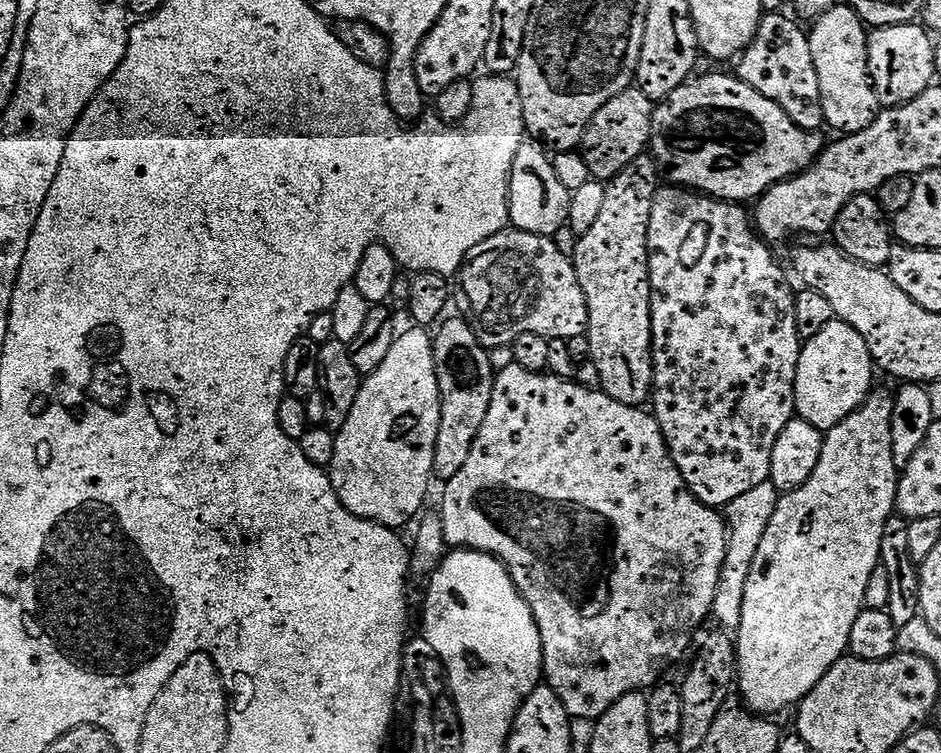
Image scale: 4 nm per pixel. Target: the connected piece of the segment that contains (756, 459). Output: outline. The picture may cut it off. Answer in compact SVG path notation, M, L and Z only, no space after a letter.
M674 186L674 196L678 196L678 200L680 200L680 202L672 202L672 204L674 204L674 208L676 208L676 214L680 216L680 226L682 226L682 230L686 232L686 236L684 236L684 240L682 240L682 244L680 244L680 248L678 248L678 276L676 276L676 278L668 278L668 288L662 288L664 294L658 294L662 300L652 300L652 350L654 353L655 371L657 373L664 372L664 377L662 377L661 380L659 377L658 380L659 388L661 384L661 394L664 396L672 395L674 399L680 400L683 398L684 392L688 392L688 397L684 400L684 404L688 408L676 408L673 412L666 413L665 416L661 415L659 417L660 431L663 432L665 440L668 441L668 452L672 455L672 461L676 463L676 469L682 474L682 478L686 482L688 489L691 490L702 503L708 504L711 508L720 510L733 502L734 498L738 498L740 494L745 494L748 490L754 489L754 486L758 486L759 483L766 483L769 481L769 476L771 474L771 449L786 424L794 419L794 413L796 411L794 382L796 381L796 367L798 366L802 341L798 336L798 330L795 329L796 309L794 307L793 293L786 287L785 277L782 275L782 268L781 266L779 268L779 266L776 265L776 260L772 257L771 250L768 249L771 247L769 247L769 245L754 231L754 224L750 219L749 213L747 216L747 214L740 209L743 207L741 207L739 203L714 200L711 197L697 194L691 190L685 190L679 186Z

